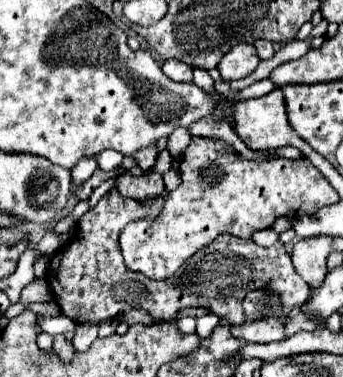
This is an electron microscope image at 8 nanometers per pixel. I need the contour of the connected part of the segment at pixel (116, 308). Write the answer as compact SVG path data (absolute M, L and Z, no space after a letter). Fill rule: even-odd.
M110 190L100 198L100 202L94 208L90 208L78 220L74 238L70 242L66 242L56 252L56 256L52 256L52 260L48 264L48 272L46 272L46 282L48 282L48 286L50 286L52 294L54 294L54 300L62 308L64 316L72 318L78 324L82 324L82 322L100 324L100 322L104 322L108 318L118 316L124 310L142 308L156 322L166 322L166 320L174 320L180 308L202 306L202 308L208 308L210 312L214 312L216 316L220 316L224 322L238 324L238 322L244 322L242 298L250 290L272 288L274 292L280 294L286 314L294 306L302 306L308 300L308 286L296 274L296 270L292 266L292 258L284 250L282 242L276 242L270 248L262 248L262 246L256 246L252 240L244 240L244 238L238 238L238 236L232 236L232 234L222 234L210 246L206 246L206 266L192 266L192 272L190 272L190 266L184 266L180 276L172 276L172 278L166 278L166 280L150 280L150 278L146 278L146 274L126 268L122 252L120 252L120 232L122 232L122 228L126 228L126 224L132 222L132 220L156 218L160 214L160 210L162 210L162 204L164 204L162 198L152 200L150 204L142 204L138 200L122 196L118 190Z

